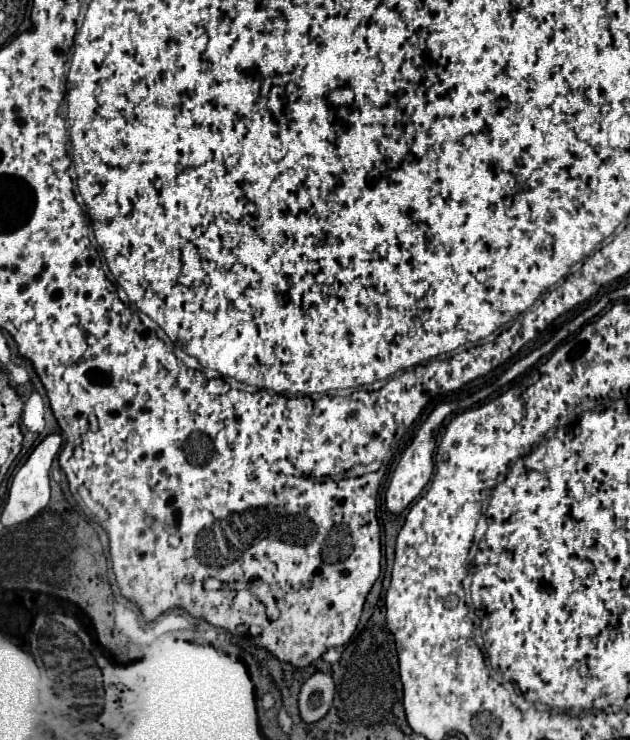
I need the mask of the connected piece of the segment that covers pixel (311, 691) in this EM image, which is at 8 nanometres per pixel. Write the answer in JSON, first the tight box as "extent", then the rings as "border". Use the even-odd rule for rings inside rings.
{"extent":[300,672,334,722],"border":[[[316,672],[302,684],[300,690],[300,714],[304,722],[316,722],[326,716],[334,700],[334,680],[326,672]]]}

